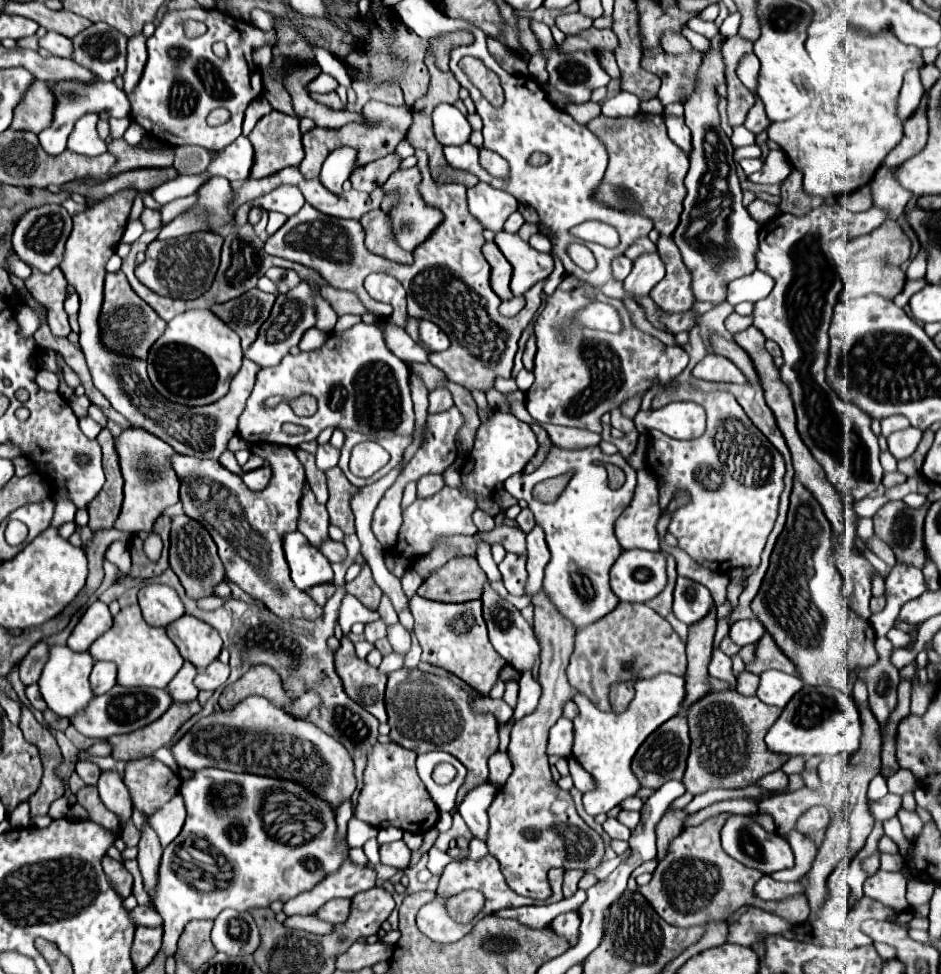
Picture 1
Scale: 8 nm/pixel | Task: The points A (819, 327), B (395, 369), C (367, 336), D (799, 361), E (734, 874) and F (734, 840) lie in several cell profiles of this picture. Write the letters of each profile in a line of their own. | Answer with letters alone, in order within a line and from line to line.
A D
B C
E
F

